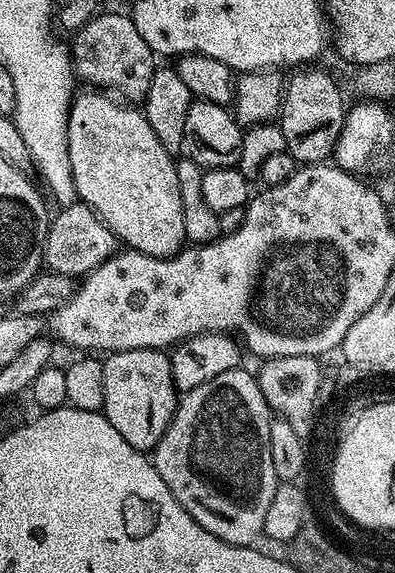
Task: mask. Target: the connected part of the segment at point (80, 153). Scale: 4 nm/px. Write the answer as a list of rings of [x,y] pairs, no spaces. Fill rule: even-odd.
[[[86,88],[83,91],[83,94],[78,92],[73,95],[66,125],[68,128],[68,160],[72,162],[72,180],[76,184],[79,199],[102,219],[103,224],[114,233],[115,239],[122,241],[123,238],[129,249],[138,250],[141,254],[151,254],[157,258],[169,258],[177,254],[179,250],[183,249],[186,234],[184,216],[181,215],[180,184],[177,182],[177,168],[171,151],[166,150],[164,144],[160,144],[156,132],[152,132],[152,124],[148,124],[146,115],[141,109],[133,110],[130,107],[133,105],[123,104],[117,97],[106,92],[99,92],[94,88]]]

